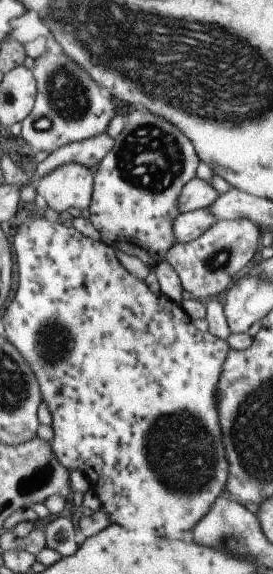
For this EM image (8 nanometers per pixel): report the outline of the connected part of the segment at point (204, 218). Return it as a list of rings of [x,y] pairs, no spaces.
[[[206,207],[180,214],[173,222],[175,236],[173,243],[194,240],[216,221],[218,221],[217,218],[211,215]]]

